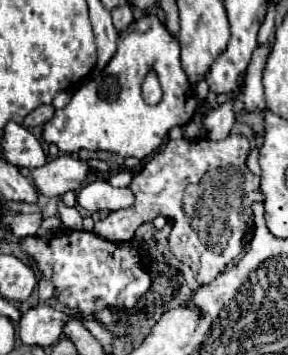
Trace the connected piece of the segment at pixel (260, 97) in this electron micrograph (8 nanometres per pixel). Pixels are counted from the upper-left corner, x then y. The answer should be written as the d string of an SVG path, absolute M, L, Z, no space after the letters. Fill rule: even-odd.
M258 46L258 50L252 54L248 72L246 72L246 82L244 82L244 108L248 112L262 112L266 110L264 102L264 86L262 86L262 70L266 64L266 58L270 54L270 46Z

